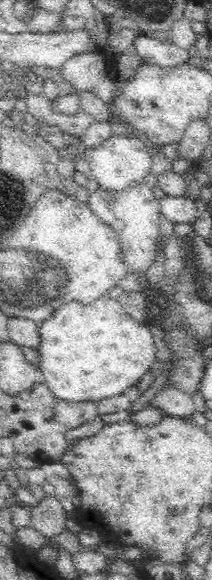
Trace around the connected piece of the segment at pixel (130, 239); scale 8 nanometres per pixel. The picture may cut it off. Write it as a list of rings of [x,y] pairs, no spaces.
[[[147,182],[134,183],[123,191],[106,190],[100,187],[91,192],[91,200],[89,200],[89,209],[93,214],[102,222],[117,229],[123,243],[125,261],[129,263],[130,270],[137,274],[145,273],[153,266],[158,245],[157,237],[160,236],[162,215],[153,189]]]

